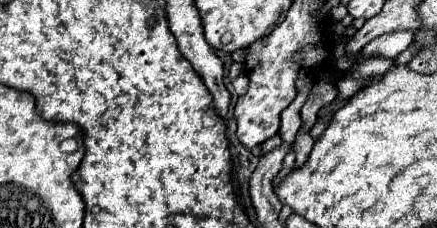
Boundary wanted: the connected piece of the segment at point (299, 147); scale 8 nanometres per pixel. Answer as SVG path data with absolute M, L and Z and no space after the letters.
M299 131L297 133L293 144L293 150L296 153L294 168L299 168L306 162L313 144L314 141L310 135L310 131Z

